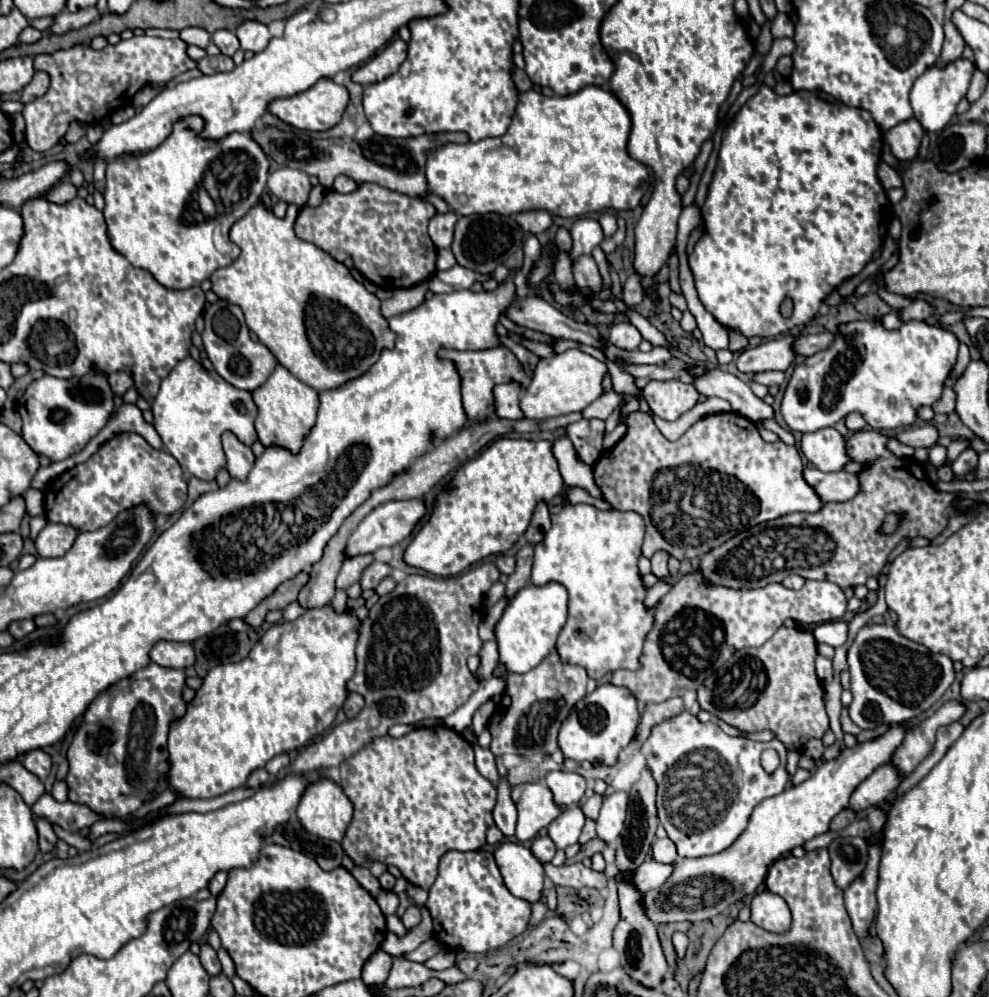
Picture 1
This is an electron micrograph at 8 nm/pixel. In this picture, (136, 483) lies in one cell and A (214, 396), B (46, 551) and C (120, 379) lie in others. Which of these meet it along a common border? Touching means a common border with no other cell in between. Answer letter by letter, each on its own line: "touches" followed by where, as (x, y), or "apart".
A: touches (173, 457)
B: touches (65, 524)
C: apart

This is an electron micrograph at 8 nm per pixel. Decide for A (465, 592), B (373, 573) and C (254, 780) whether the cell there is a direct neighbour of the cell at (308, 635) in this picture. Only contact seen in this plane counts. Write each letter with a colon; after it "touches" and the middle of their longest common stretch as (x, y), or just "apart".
A: touches (355, 658)
B: apart
C: touches (250, 773)

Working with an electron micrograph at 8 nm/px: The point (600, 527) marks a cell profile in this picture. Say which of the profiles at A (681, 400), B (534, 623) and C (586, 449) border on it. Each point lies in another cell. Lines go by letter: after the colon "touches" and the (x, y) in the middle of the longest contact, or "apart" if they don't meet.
A: apart
B: touches (567, 603)
C: apart

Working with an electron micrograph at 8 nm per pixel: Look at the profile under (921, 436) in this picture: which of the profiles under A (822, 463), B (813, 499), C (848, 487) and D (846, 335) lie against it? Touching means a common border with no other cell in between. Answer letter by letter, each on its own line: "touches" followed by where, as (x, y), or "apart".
A: apart
B: apart
C: apart
D: touches (904, 428)

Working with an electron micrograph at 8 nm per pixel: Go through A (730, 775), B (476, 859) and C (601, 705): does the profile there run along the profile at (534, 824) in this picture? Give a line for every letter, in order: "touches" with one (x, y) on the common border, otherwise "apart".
A: apart
B: apart
C: apart

